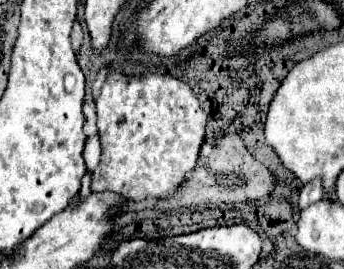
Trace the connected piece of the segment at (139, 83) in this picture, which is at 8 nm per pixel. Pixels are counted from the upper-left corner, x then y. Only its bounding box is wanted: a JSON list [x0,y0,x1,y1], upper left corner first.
[91,72,207,200]

